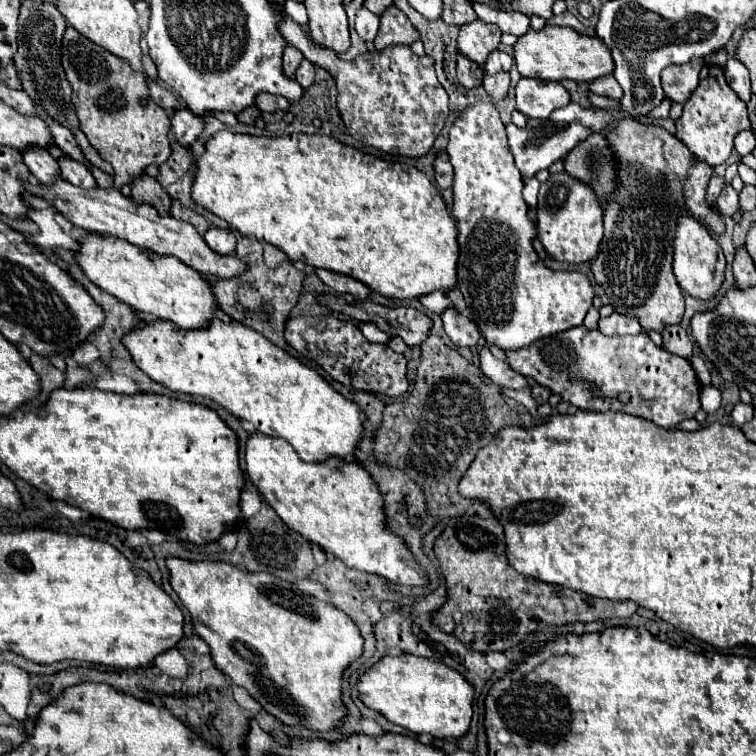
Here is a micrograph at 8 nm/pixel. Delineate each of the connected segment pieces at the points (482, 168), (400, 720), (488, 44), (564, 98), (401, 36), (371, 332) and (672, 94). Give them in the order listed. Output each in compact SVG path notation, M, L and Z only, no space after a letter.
M477 101L455 119L449 131L447 153L455 171L453 213L457 217L461 247L457 265L457 285L485 341L501 349L521 349L539 337L547 337L581 325L585 313L593 305L593 287L587 275L579 271L553 271L545 267L545 263L535 253L531 239L537 237L537 229L535 221L527 217L529 207L521 195L523 177L515 167L511 151L507 149L505 127L493 103Z
M385 655L359 679L359 693L367 707L383 713L395 725L409 729L415 735L429 733L437 739L459 739L471 727L475 687L467 677L441 663L417 655Z
M471 21L469 25L463 25L459 31L459 53L463 53L467 59L483 65L487 55L497 49L501 43L501 29L497 25L489 25L485 21Z
M523 77L517 87L517 109L529 119L547 119L551 111L565 107L571 99L567 89L555 81L539 81Z
M391 5L389 9L383 11L381 15L381 27L375 37L375 47L377 51L389 47L389 45L411 45L413 41L419 39L419 31L411 25L407 15Z
M367 325L365 329L361 329L361 333L363 333L365 339L371 341L371 343L383 343L383 345L387 345L387 343L391 341L391 337L389 337L387 333L383 333L381 329L373 329L373 325Z
M691 59L687 65L671 65L661 73L665 95L675 103L685 103L699 85L703 59Z

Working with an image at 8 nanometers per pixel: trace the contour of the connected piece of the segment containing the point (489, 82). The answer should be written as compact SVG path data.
M497 73L497 75L485 75L483 87L493 99L503 99L509 89L509 73Z

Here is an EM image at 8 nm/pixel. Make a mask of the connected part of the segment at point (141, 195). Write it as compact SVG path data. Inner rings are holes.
M143 173L141 177L133 179L129 183L131 187L131 197L137 203L149 203L153 205L161 215L169 215L169 207L171 207L171 197L169 193L159 185L159 181L155 177L149 177L147 173Z

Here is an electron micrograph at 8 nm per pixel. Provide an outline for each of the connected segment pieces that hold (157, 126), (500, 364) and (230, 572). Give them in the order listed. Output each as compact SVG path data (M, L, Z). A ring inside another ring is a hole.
M71 25L67 27L65 37L63 37L63 69L73 87L73 103L77 107L81 131L87 135L89 143L101 153L101 157L113 165L115 187L119 191L133 177L141 175L147 165L159 165L169 159L169 155L171 155L171 141L169 141L171 119L163 107L159 107L159 105L155 105L155 101L151 101L145 73L133 71L131 65L127 65L121 57L113 57L113 53L107 53L107 49L95 45L93 41L87 41L87 37L83 39Z
M487 347L479 349L479 359L481 359L481 371L499 387L509 387L509 389L525 389L529 385L527 377L515 373L505 359L493 357L493 353Z
M175 557L167 559L167 567L171 571L171 587L189 609L193 627L211 647L215 665L235 685L245 687L267 713L275 715L285 725L301 725L311 731L333 731L341 727L347 715L341 703L343 673L349 663L359 659L363 653L359 627L351 623L343 611L335 609L331 603L303 595L291 583L269 573L249 573L229 563L191 563Z

